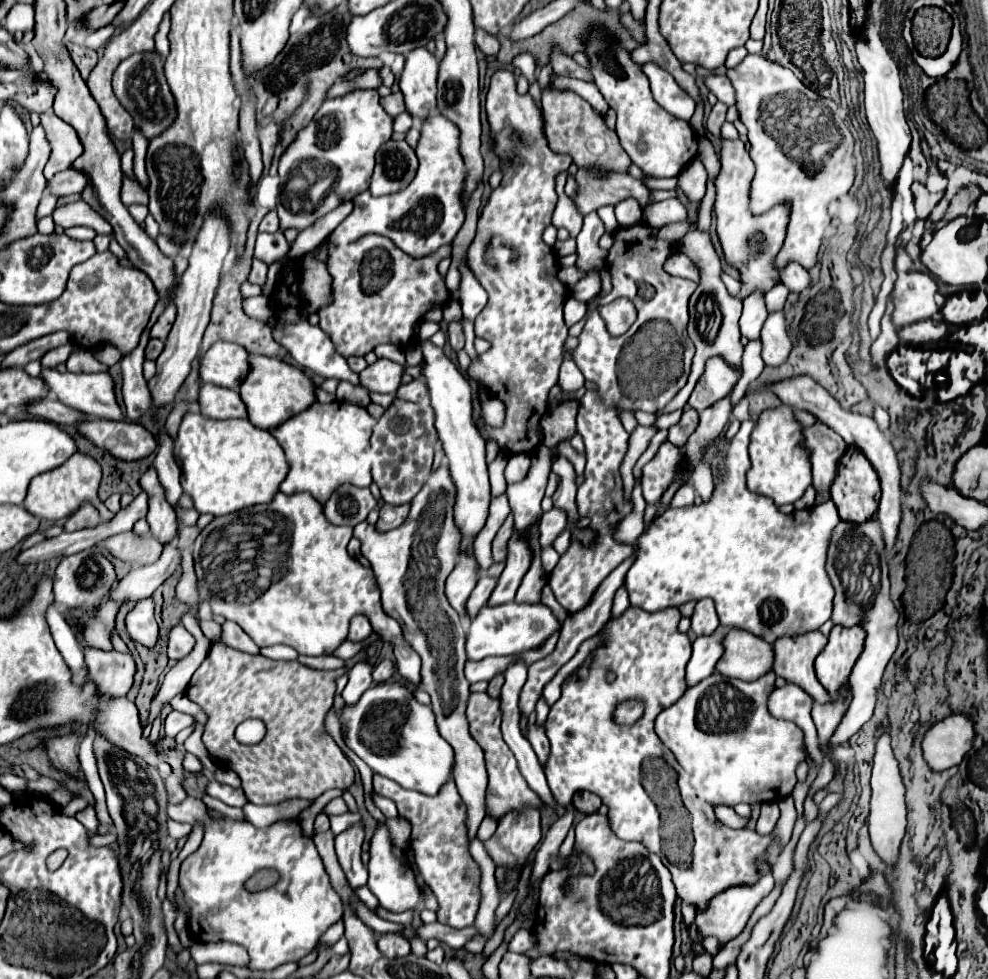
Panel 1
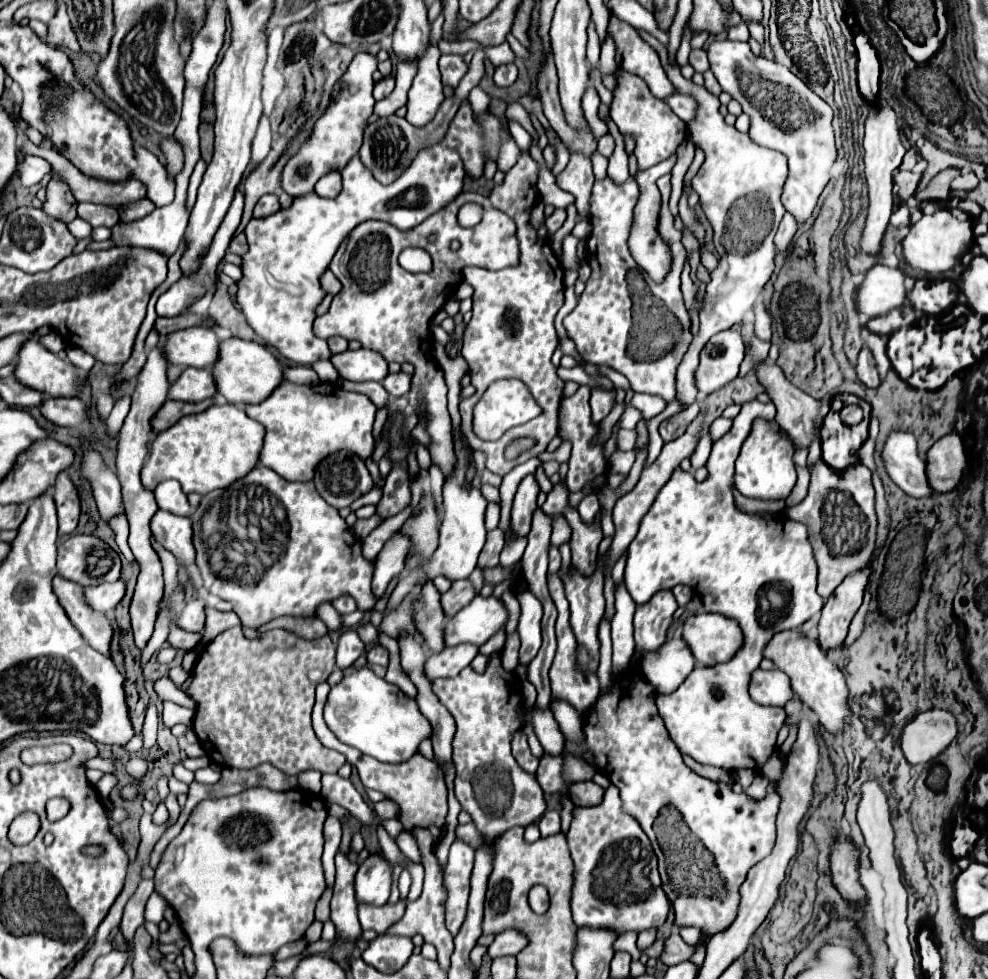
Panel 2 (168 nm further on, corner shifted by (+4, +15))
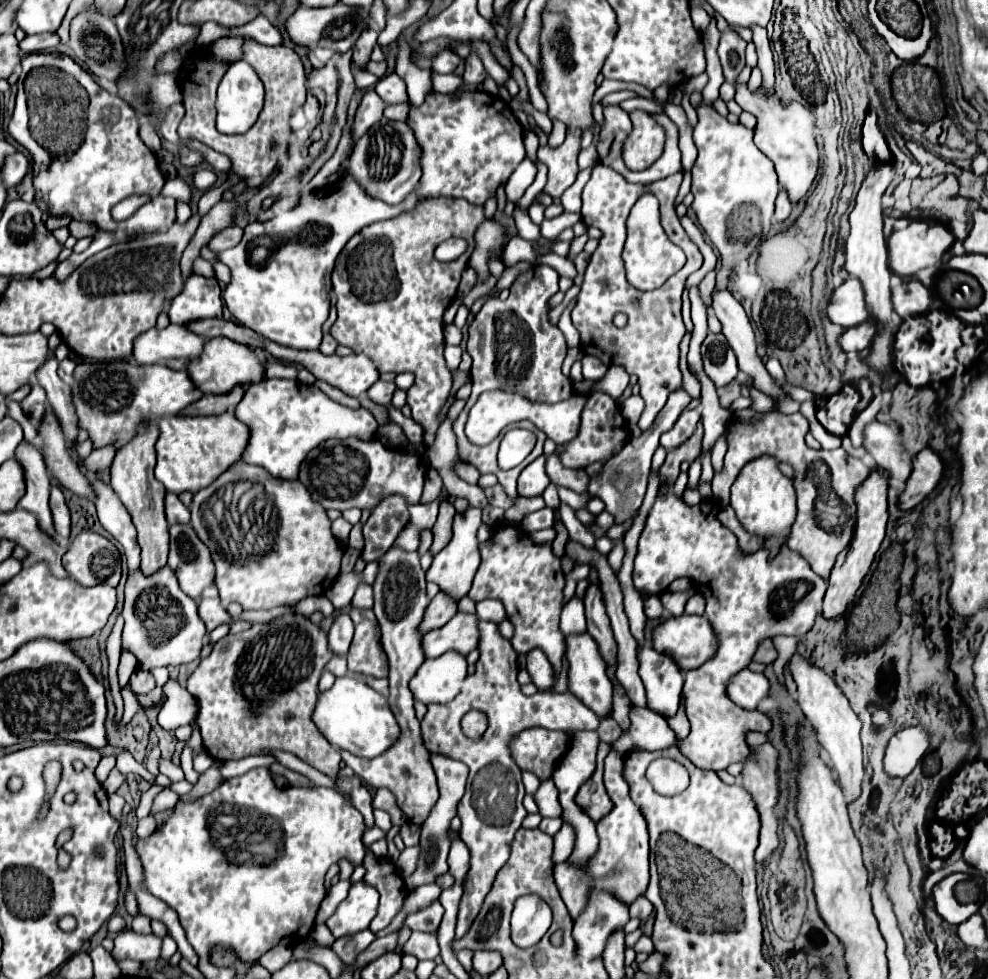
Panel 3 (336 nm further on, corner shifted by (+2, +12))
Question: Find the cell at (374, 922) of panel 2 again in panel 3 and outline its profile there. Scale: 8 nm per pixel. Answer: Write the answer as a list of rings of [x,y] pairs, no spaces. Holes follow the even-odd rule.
[[[366,851],[364,867],[366,867],[364,881],[368,881],[380,893],[378,913],[370,923],[370,931],[376,933],[386,929],[392,923],[392,919],[400,913],[408,890],[396,867],[388,859],[374,857],[372,851]]]

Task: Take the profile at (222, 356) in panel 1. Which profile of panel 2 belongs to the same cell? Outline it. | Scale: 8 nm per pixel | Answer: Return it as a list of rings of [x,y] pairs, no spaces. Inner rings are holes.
[[[184,328],[160,336],[160,348],[170,364],[210,370],[218,358],[220,340],[210,328]]]

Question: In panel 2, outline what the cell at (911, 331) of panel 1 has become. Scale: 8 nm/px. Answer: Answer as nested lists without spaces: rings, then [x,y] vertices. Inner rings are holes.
[[[894,308],[884,316],[870,318],[866,322],[866,330],[874,332],[874,334],[880,334],[880,336],[888,336],[888,334],[896,332],[898,328],[902,328],[906,324],[912,324],[914,320],[918,320],[918,314],[914,312],[914,308],[910,308],[910,312],[904,312],[904,308]]]

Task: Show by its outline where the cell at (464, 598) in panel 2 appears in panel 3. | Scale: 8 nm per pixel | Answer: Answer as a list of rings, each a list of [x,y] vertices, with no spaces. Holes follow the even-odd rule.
[[[440,591],[432,601],[430,601],[430,607],[428,607],[428,615],[424,617],[424,631],[432,631],[432,629],[438,629],[442,625],[446,625],[454,615],[458,613],[458,601],[454,597],[450,597],[448,593]]]

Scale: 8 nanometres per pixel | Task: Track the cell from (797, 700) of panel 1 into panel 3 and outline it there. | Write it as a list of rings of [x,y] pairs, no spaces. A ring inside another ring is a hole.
[[[750,669],[740,671],[734,675],[732,683],[728,685],[728,695],[732,701],[744,709],[756,709],[758,703],[768,697],[770,681],[762,673],[752,673]]]

